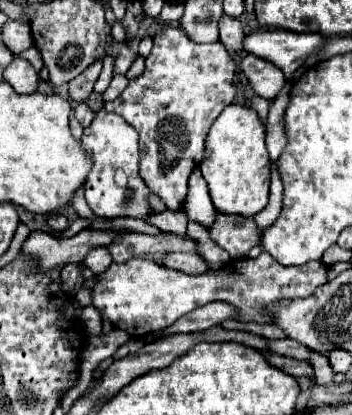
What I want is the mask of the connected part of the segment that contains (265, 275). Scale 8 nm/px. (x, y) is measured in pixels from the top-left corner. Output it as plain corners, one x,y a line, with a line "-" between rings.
262,251
253,260
241,260
241,270
229,264
219,270
209,270
201,276
189,276
185,272
159,266
149,258
131,258
125,264
113,262
105,272
97,276
91,300
103,320
111,322
115,330
123,330
133,338
163,330
191,310
215,300
229,302
237,310
241,310
241,322
255,320
259,324
265,324
265,318
261,318
257,310
283,298
293,300
313,294
321,284
327,282
325,272
327,268
321,260
307,262
305,266
288,267
279,264
266,251

